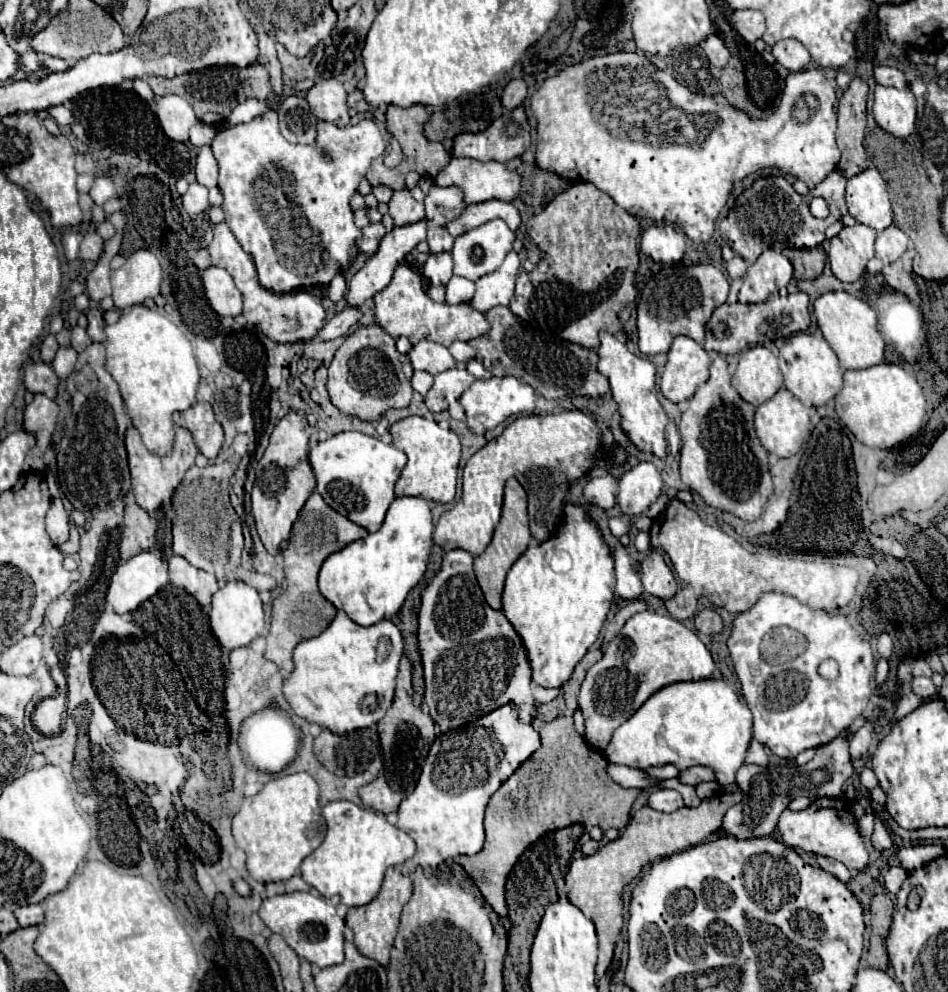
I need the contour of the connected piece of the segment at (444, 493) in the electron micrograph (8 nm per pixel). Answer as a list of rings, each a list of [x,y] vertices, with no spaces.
[[[407,417],[391,425],[393,445],[409,457],[401,477],[395,485],[399,497],[423,497],[437,503],[451,503],[457,489],[457,467],[461,459],[461,441],[451,429],[439,427],[433,419]]]

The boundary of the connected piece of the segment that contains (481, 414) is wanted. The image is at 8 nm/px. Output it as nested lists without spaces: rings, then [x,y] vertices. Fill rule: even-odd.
[[[491,377],[491,379],[479,379],[475,381],[463,395],[461,405],[467,413],[467,427],[473,433],[485,433],[509,417],[515,415],[531,415],[535,409],[535,391],[527,383],[517,381],[515,377]]]

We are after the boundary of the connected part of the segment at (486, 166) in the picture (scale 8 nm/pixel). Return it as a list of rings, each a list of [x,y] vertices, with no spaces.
[[[453,157],[449,161],[449,165],[445,165],[435,177],[433,177],[435,185],[439,187],[449,187],[449,185],[457,185],[465,191],[465,203],[481,203],[481,201],[489,201],[489,199],[503,199],[503,201],[513,201],[521,195],[521,187],[523,187],[523,177],[517,171],[507,169],[505,163],[497,163],[497,161],[477,161],[477,159],[467,159],[467,157]]]

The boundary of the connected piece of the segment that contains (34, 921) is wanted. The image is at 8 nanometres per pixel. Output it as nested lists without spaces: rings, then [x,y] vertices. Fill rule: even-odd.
[[[41,903],[37,905],[23,905],[15,909],[15,917],[21,927],[31,927],[31,925],[43,925],[45,923],[45,909]]]

